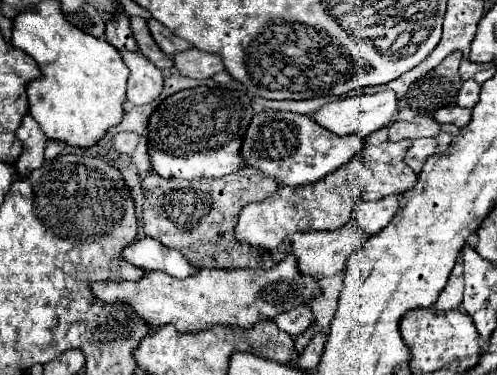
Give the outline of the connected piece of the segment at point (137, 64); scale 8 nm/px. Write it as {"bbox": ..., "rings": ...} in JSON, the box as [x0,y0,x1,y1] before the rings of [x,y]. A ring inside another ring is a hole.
{"bbox":[120,51,164,105],"rings":[[[140,51],[120,53],[120,55],[130,69],[126,99],[132,101],[134,105],[144,105],[156,99],[164,85],[162,71],[152,61],[148,61]]]}

